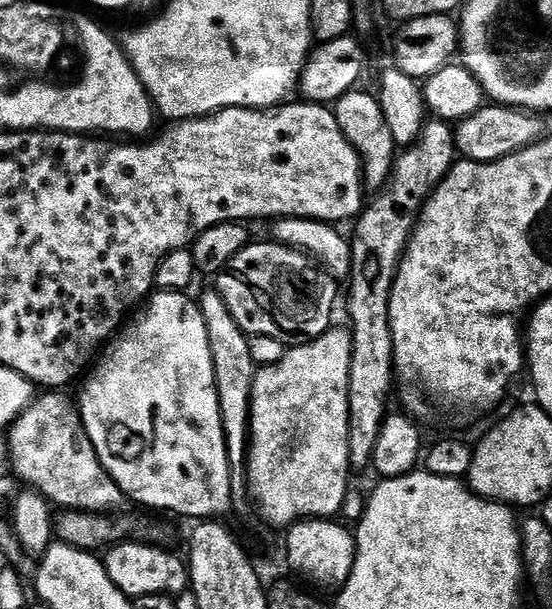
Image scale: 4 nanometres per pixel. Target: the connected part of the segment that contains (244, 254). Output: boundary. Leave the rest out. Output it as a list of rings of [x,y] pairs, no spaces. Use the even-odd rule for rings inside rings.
[[[265,240],[259,245],[245,245],[230,260],[229,272],[239,273],[246,280],[247,287],[254,292],[263,311],[283,329],[283,334],[295,333],[298,339],[321,337],[331,328],[330,316],[334,313],[334,300],[338,297],[335,278],[319,268],[307,254],[288,245]]]

